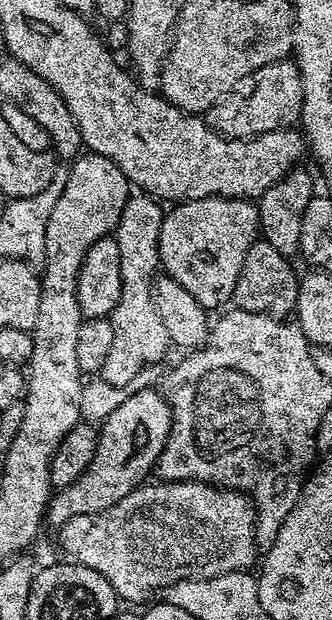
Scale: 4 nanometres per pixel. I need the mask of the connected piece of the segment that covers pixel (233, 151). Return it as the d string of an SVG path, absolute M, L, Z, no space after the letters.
M145 87L135 103L118 111L117 117L99 117L91 125L78 126L80 142L92 154L109 158L134 188L168 203L219 195L258 198L306 156L306 140L293 130L276 127L250 139L228 139L212 130L204 118L177 110L163 96Z

